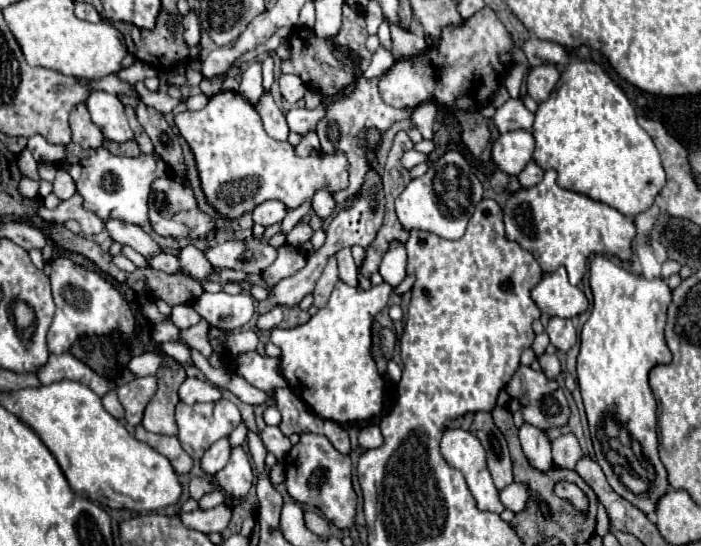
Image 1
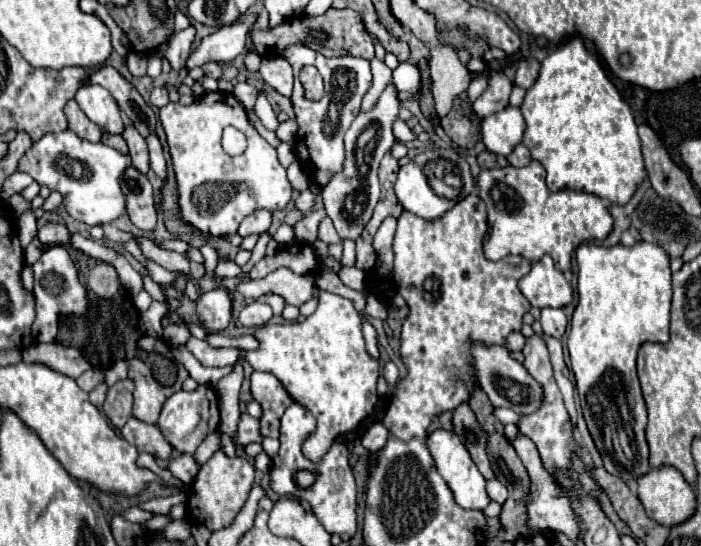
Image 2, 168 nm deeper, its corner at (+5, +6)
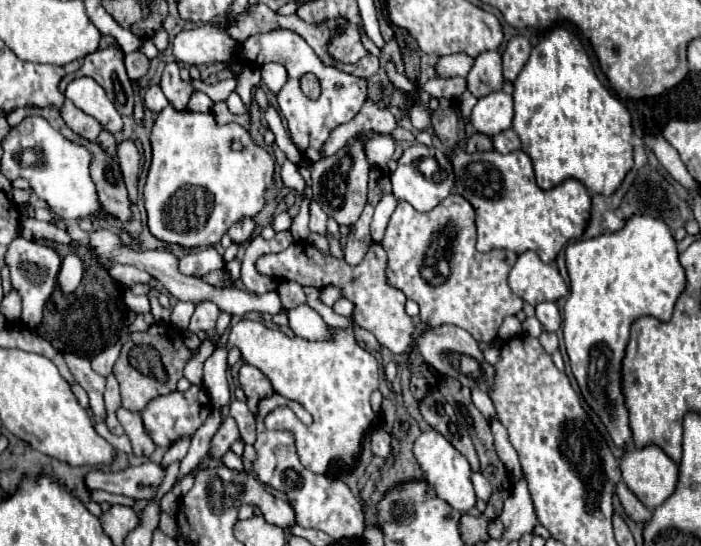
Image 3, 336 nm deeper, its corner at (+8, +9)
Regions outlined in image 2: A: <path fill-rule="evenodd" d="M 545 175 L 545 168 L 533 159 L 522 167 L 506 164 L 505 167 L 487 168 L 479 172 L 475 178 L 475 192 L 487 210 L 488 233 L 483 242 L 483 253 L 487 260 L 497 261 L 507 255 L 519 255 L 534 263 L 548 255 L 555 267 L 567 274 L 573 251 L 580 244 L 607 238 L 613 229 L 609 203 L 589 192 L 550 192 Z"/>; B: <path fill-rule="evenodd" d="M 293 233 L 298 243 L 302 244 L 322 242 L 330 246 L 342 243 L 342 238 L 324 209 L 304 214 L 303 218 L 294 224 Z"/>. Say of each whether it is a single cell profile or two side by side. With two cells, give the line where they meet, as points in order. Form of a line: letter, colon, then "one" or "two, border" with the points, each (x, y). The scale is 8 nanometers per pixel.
A: one
B: two, border (325, 214), (318, 223), (318, 241)

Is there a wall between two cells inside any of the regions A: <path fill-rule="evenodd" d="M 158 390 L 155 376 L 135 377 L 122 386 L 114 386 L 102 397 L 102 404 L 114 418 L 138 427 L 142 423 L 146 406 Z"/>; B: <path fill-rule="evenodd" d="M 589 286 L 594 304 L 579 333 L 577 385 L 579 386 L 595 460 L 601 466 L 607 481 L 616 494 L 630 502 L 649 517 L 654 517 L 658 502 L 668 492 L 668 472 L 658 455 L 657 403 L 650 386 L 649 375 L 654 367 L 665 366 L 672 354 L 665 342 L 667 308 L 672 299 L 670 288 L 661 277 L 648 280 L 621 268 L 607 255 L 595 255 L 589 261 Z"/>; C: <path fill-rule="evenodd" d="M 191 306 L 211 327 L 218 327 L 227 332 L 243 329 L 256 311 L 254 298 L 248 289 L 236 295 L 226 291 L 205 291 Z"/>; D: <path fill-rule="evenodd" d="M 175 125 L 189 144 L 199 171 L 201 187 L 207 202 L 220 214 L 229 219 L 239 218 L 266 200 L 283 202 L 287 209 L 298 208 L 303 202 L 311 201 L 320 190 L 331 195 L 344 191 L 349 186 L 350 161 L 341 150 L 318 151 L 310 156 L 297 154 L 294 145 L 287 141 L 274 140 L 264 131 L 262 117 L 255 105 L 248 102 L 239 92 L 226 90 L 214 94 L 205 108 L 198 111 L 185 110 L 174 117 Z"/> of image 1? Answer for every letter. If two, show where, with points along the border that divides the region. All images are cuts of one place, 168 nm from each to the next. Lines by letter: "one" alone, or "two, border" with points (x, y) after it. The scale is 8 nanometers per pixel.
A: two, border (114, 389), (117, 400), (123, 408), (125, 421)
B: one
C: one
D: one

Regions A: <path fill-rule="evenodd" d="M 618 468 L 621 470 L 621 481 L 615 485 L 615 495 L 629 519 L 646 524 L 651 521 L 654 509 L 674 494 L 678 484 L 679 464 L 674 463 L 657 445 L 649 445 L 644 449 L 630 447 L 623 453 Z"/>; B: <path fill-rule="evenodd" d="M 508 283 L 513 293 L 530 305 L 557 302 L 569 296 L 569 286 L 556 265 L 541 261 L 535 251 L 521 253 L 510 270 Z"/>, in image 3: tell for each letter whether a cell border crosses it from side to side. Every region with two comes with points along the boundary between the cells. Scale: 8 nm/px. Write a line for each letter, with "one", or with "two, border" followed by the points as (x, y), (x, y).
A: two, border (621, 479), (636, 496), (652, 511)
B: one

